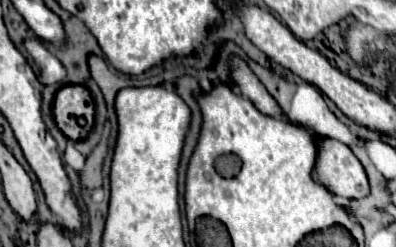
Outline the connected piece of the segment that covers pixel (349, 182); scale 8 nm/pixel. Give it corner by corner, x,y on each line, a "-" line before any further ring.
318,138
316,146
318,154
312,168
314,182
320,182
342,198
362,198
370,192
366,172
346,144
334,138

